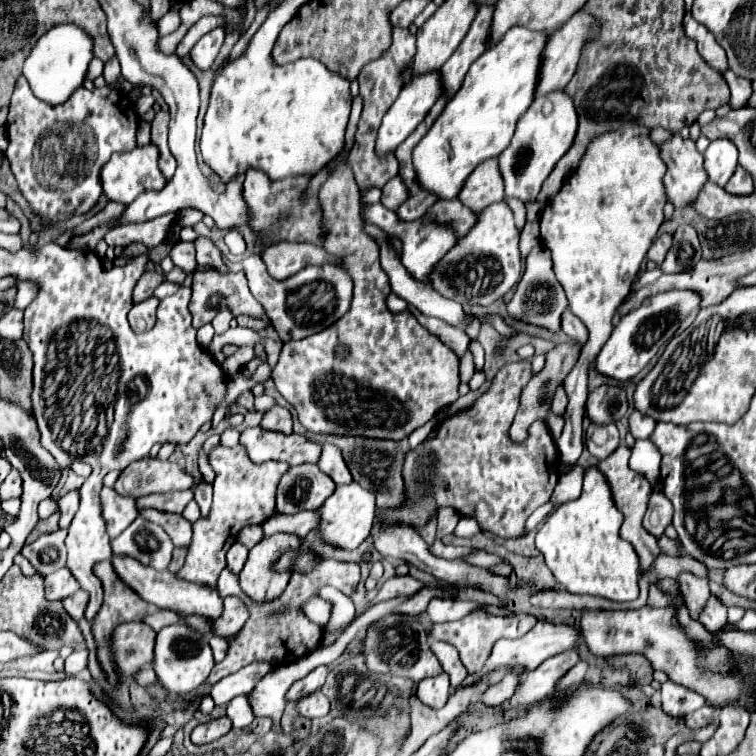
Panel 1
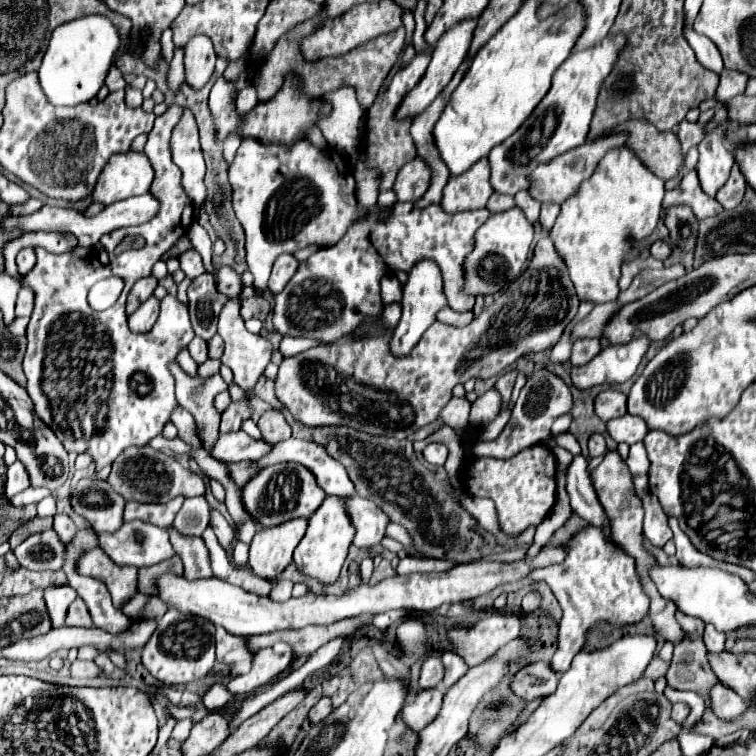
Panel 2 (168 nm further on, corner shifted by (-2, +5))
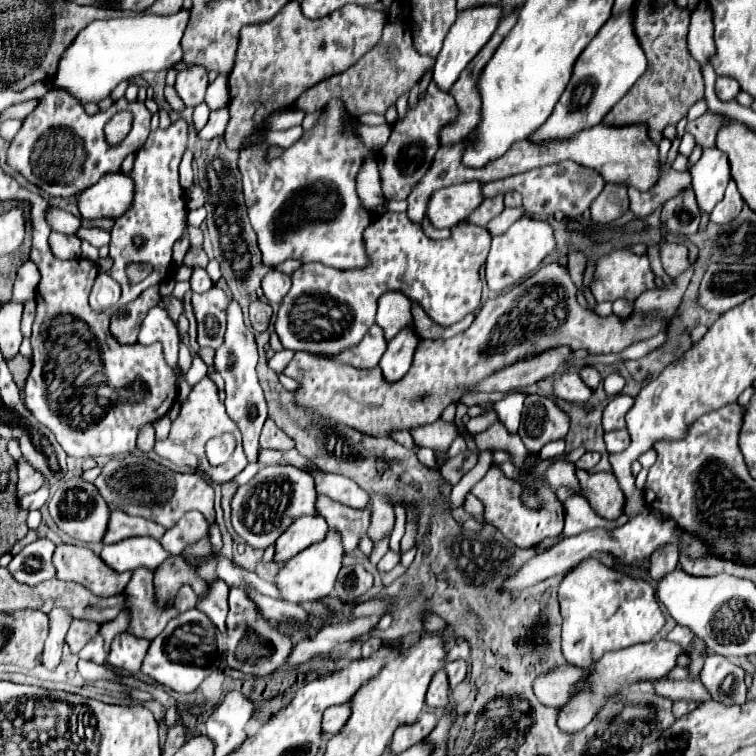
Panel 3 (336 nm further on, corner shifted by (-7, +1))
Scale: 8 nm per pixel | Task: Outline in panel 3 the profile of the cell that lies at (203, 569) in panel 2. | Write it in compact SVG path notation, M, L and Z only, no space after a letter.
M220 579L210 585L204 599L196 605L202 613L210 617L210 621L220 629L226 631L226 613L228 613L228 585Z

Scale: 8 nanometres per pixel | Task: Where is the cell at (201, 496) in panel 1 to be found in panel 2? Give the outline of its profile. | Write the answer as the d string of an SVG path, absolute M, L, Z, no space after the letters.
M211 509L211 519L209 519L209 525L213 527L219 543L223 545L223 549L227 551L229 559L231 559L231 539L233 539L233 533L231 533L231 525L227 523L227 519L221 515L219 509Z

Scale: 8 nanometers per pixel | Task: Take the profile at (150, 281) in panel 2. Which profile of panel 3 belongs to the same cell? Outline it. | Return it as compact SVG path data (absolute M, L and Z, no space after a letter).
M158 287L146 289L136 301L126 305L126 311L122 307L114 313L114 319L110 321L110 335L120 341L120 345L134 345L138 337L140 323L144 321L146 313L160 303L160 293Z

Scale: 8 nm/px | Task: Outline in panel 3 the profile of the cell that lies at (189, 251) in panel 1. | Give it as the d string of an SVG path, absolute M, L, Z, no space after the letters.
M194 269L192 279L190 279L190 285L192 285L192 291L194 293L206 293L212 287L212 281L210 281L206 269Z

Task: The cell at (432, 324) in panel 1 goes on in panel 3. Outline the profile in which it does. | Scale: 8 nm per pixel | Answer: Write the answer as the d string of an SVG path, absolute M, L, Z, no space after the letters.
M268 271L266 277L262 279L262 291L268 303L280 303L290 289L290 275L280 273L280 271Z

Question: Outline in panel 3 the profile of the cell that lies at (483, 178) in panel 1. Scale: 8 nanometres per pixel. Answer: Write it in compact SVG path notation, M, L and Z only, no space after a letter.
M470 181L452 185L448 189L440 189L440 193L432 193L432 201L428 201L426 217L434 227L452 227L464 217L468 217L480 203L482 183Z

